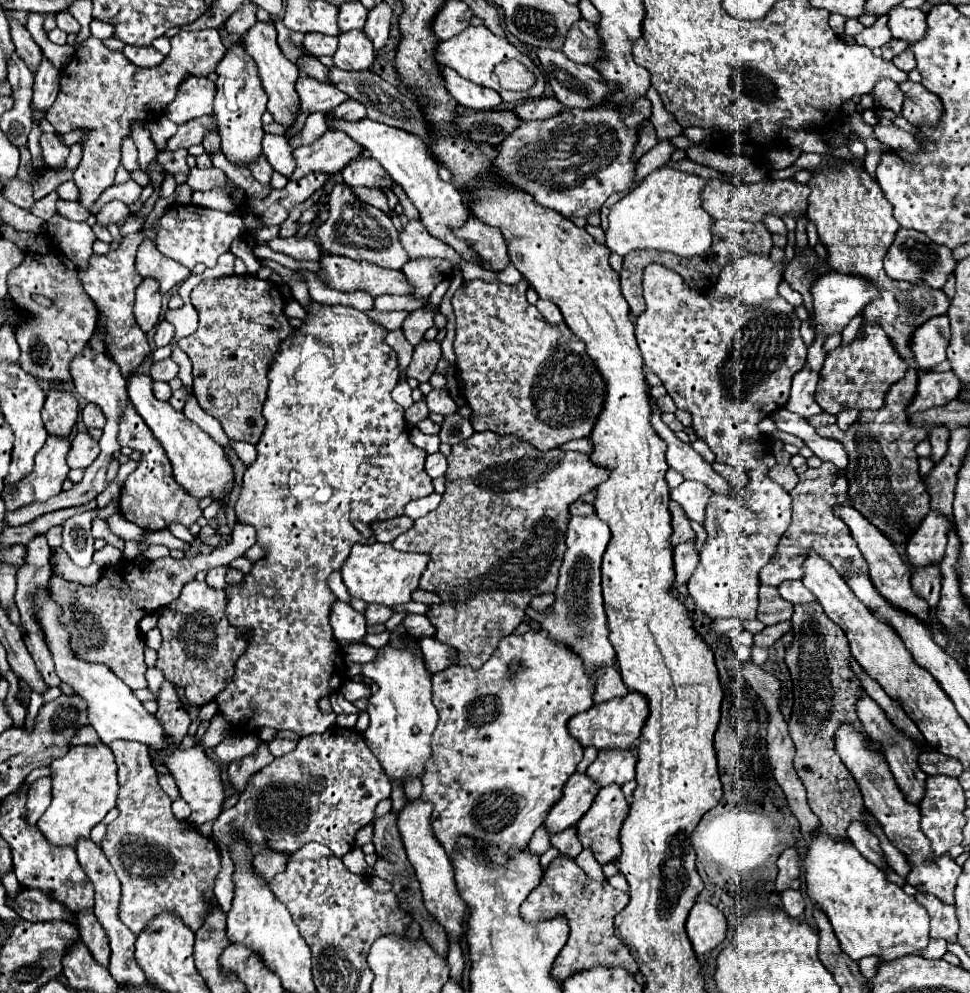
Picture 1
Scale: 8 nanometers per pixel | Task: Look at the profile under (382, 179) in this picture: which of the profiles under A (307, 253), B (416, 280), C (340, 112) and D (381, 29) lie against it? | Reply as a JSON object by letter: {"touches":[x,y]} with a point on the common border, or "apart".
{"A":"apart","B":"apart","C":"apart","D":"apart"}

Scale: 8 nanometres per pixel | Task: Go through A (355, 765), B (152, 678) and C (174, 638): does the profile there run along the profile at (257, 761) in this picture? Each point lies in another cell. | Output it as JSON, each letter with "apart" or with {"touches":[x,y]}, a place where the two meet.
{"A":{"touches":[253,774]},"B":"apart","C":"apart"}

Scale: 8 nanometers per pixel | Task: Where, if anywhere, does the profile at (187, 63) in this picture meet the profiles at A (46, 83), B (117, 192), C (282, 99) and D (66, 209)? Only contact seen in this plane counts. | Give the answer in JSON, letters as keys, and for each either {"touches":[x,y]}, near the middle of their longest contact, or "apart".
{"A":{"touches":[58,92]},"B":{"touches":[104,190]},"C":"apart","D":{"touches":[83,205]}}

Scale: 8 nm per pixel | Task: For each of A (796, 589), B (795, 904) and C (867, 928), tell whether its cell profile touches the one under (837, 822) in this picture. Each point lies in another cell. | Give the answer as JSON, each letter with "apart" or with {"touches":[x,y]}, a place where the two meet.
{"A":{"touches":[806,604]},"B":"apart","C":{"touches":[833,837]}}

